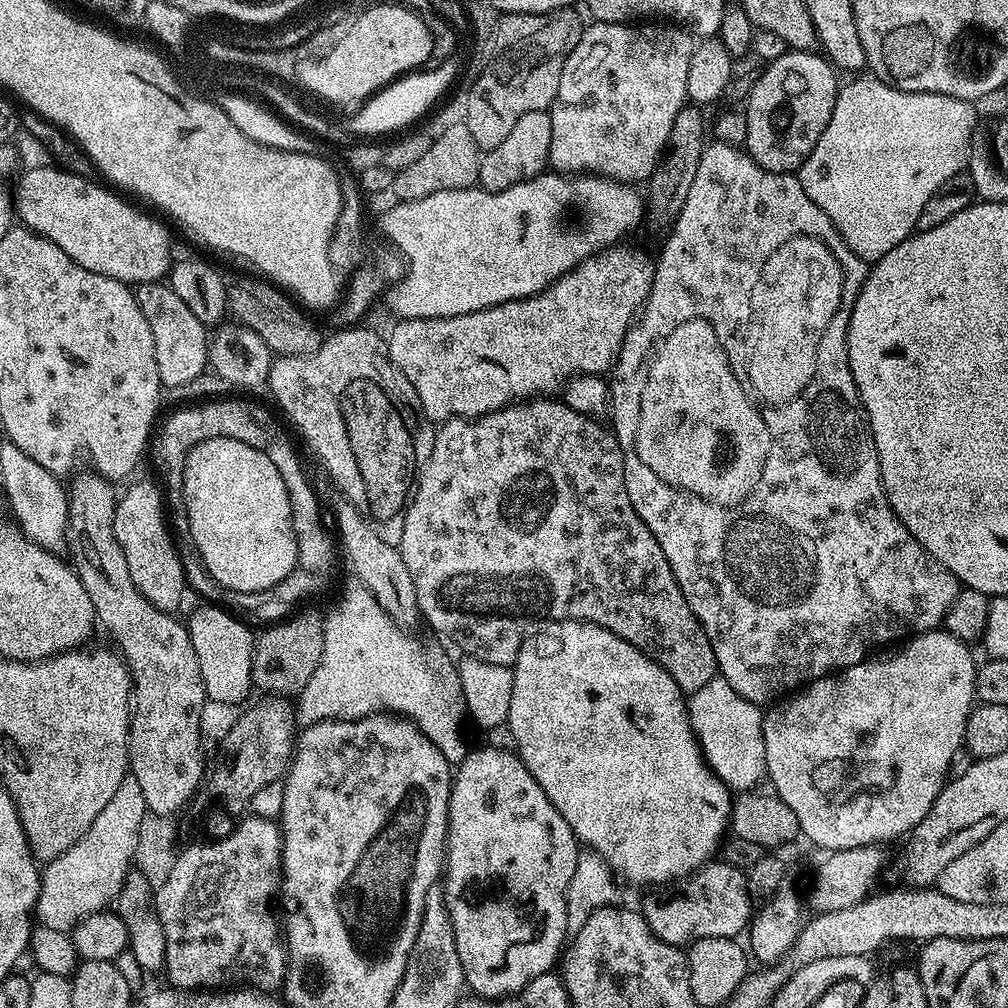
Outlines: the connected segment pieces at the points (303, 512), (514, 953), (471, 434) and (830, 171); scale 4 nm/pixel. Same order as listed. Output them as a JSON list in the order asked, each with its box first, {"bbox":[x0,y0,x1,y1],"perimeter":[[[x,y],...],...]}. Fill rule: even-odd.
[{"bbox":[177,448,336,622],"perimeter":[[[276,448],[276,453],[273,453],[272,461],[278,466],[278,474],[282,477],[283,485],[286,486],[287,497],[290,499],[291,522],[296,531],[297,539],[301,540],[302,548],[306,552],[304,558],[308,558],[308,566],[306,570],[300,572],[292,571],[282,582],[275,584],[272,588],[267,588],[264,591],[229,591],[222,589],[220,584],[209,575],[202,562],[201,554],[197,550],[197,546],[190,536],[184,538],[184,542],[180,542],[177,547],[177,552],[180,555],[180,560],[183,562],[185,577],[187,583],[192,585],[206,598],[216,598],[222,595],[222,601],[227,607],[233,611],[247,614],[250,616],[260,615],[266,622],[278,622],[286,617],[289,617],[298,606],[296,605],[302,598],[309,597],[314,594],[314,586],[319,582],[322,587],[329,583],[329,576],[334,566],[334,550],[336,551],[335,541],[332,540],[326,532],[322,524],[322,514],[320,512],[320,504],[318,498],[304,474],[304,470],[298,458],[297,449],[280,449]],[[252,596],[256,596],[256,604],[240,604],[240,600],[252,600]]]},{"bbox":[442,746,582,1000],"perimeter":[[[482,746],[473,747],[463,762],[458,765],[452,781],[452,792],[448,796],[448,835],[446,837],[446,875],[442,880],[442,891],[446,910],[450,910],[450,922],[454,926],[454,942],[458,942],[458,958],[462,958],[464,982],[472,988],[477,997],[498,1000],[505,996],[514,996],[521,992],[534,978],[553,971],[566,948],[570,936],[568,926],[568,887],[570,878],[574,878],[574,870],[582,855],[578,847],[576,835],[570,830],[566,818],[554,810],[550,798],[538,786],[538,782],[526,770],[515,751],[507,748]]]},{"bbox":[398,398,718,694],"perimeter":[[[529,398],[523,402],[507,404],[504,408],[499,408],[496,412],[487,412],[485,416],[446,420],[436,428],[434,446],[430,450],[430,458],[420,469],[420,481],[416,484],[416,490],[412,493],[412,502],[406,510],[406,526],[402,526],[402,542],[398,545],[402,554],[402,562],[406,562],[406,570],[410,570],[410,578],[414,578],[414,594],[418,598],[418,606],[420,607],[423,623],[426,622],[434,631],[441,632],[446,639],[453,640],[461,648],[461,653],[473,656],[474,658],[482,658],[482,662],[494,662],[495,664],[512,666],[515,665],[520,648],[524,644],[526,629],[523,628],[523,624],[527,620],[540,620],[536,622],[585,620],[588,624],[597,624],[603,628],[611,628],[614,634],[618,634],[618,638],[630,642],[630,646],[634,646],[642,654],[649,656],[658,666],[662,666],[662,670],[666,670],[674,678],[674,682],[678,685],[681,692],[685,694],[697,692],[698,690],[702,690],[702,686],[706,686],[706,682],[717,679],[718,669],[716,667],[716,659],[714,658],[714,650],[706,638],[706,630],[702,630],[698,618],[690,610],[690,606],[686,602],[686,598],[674,578],[674,570],[670,570],[670,562],[666,562],[666,554],[662,554],[662,546],[658,546],[658,542],[654,538],[654,534],[650,534],[646,522],[642,522],[642,518],[638,518],[638,514],[630,502],[630,494],[626,494],[624,455],[620,449],[620,443],[616,441],[611,431],[605,425],[603,428],[600,423],[601,421],[599,419],[578,414],[578,410],[570,410],[570,406],[565,404],[563,399]]]},{"bbox":[798,78,977,262],"perimeter":[[[875,78],[867,79],[837,91],[834,114],[830,114],[822,138],[804,159],[798,175],[810,202],[830,218],[854,255],[875,262],[917,231],[922,206],[930,202],[942,182],[961,175],[977,129],[975,107],[967,100],[933,92],[903,92]]]}]

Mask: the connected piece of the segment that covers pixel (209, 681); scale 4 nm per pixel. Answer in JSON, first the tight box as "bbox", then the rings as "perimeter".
{"bbox":[186,608,254,704],"perimeter":[[[196,608],[186,619],[190,642],[194,642],[194,654],[198,654],[198,666],[202,670],[204,694],[216,704],[240,704],[253,691],[252,650],[254,632],[243,624],[239,615],[220,608]]]}

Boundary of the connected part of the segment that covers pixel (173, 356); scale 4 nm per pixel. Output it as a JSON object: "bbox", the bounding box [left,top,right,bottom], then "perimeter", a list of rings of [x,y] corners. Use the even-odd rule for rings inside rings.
{"bbox":[135,283,209,389],"perimeter":[[[167,283],[139,285],[135,294],[142,314],[146,314],[146,322],[150,322],[150,334],[154,334],[154,358],[158,362],[161,385],[170,389],[198,378],[198,374],[202,374],[209,367],[209,329],[201,320],[194,318],[190,306],[186,306],[186,302],[182,302],[182,298],[178,298],[178,294],[174,294],[174,290]]]}

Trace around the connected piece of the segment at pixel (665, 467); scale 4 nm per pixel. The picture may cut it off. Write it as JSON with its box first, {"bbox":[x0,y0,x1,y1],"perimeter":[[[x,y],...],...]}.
{"bbox":[635,319,769,507],"perimeter":[[[690,319],[660,344],[647,374],[635,450],[639,458],[668,485],[694,493],[712,504],[732,507],[752,492],[769,452],[769,428],[742,387],[726,358],[725,348],[708,320]]]}

